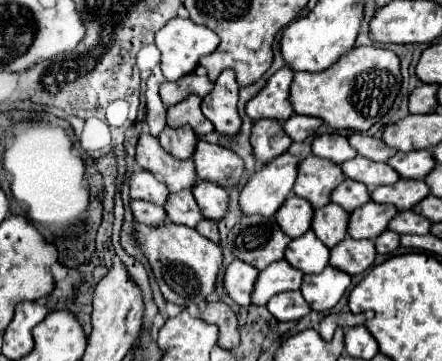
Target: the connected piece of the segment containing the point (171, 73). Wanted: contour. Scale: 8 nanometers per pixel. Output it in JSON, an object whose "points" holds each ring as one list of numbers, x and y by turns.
{"points":[[175,17,175,19,167,21,163,29,157,31,155,43,161,51,161,71,163,71,165,79,167,81,177,81,183,75,189,75,189,73,195,71,195,67,199,65,199,57,209,55,209,53,215,51,215,47,219,45,219,37,211,29,207,29,205,25,197,25,191,19]]}

